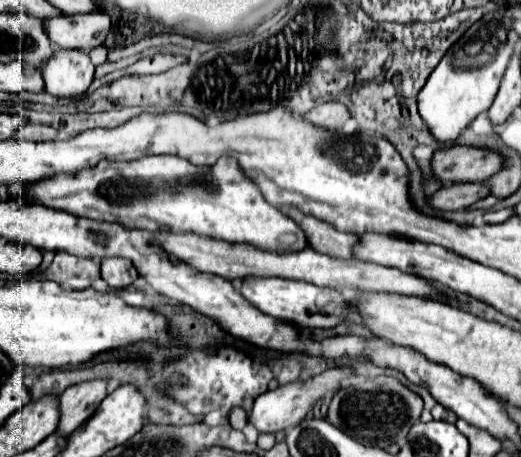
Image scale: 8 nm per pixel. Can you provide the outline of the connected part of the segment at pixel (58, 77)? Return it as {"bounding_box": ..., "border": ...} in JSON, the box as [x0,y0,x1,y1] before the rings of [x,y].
{"bounding_box":[42,49,94,97],"border":[[[58,49],[46,59],[42,79],[44,89],[54,97],[84,95],[94,79],[94,65],[84,51]]]}

